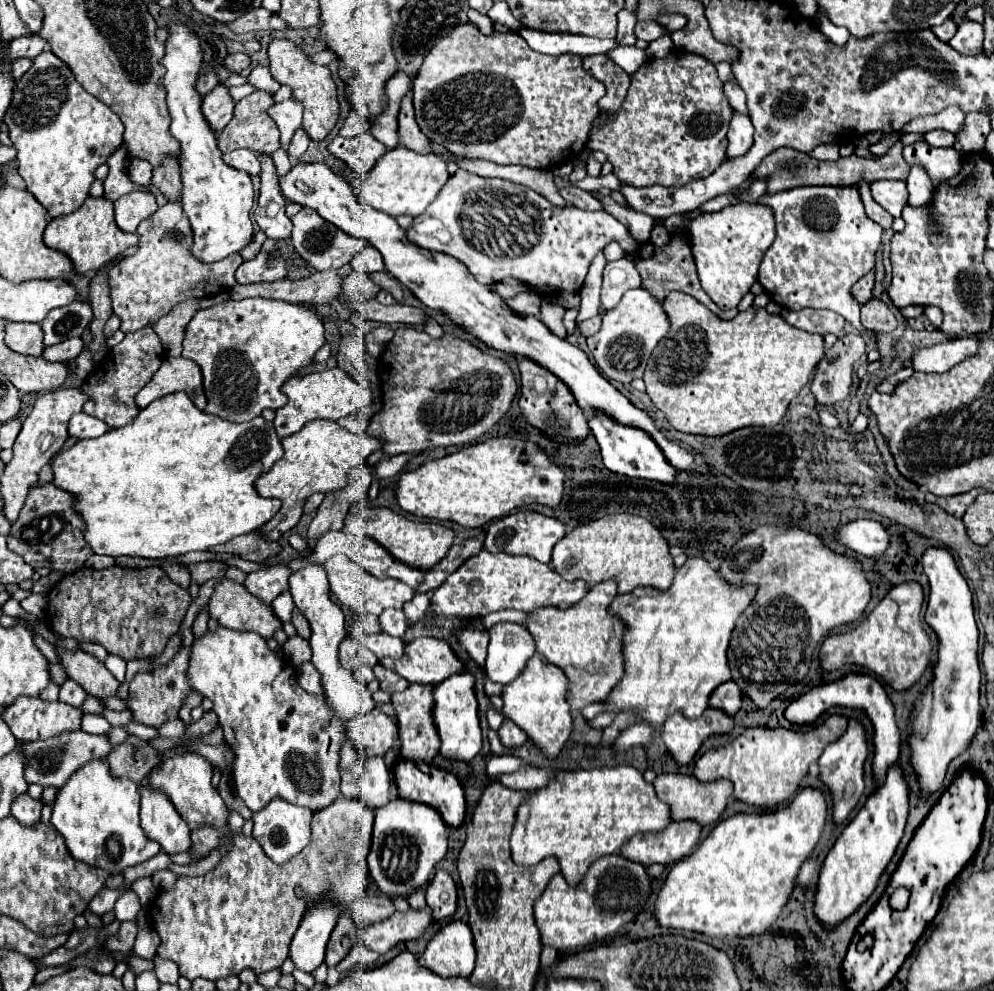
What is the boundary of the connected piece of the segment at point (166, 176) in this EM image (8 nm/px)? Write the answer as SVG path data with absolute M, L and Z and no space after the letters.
M168 155L160 167L152 173L152 185L158 187L170 201L180 201L180 165L178 161Z

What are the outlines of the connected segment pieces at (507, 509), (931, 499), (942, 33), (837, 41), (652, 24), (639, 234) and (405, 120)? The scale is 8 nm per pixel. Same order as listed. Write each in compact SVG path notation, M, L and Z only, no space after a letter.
M496 437L402 473L396 487L396 501L410 515L432 521L454 521L466 529L474 529L506 517L522 505L540 503L556 507L562 491L564 471L552 465L536 443Z
M972 489L968 493L960 493L956 497L934 497L934 495L926 495L926 501L928 503L936 503L938 507L942 507L948 515L954 515L954 517L962 517L966 507L978 497L978 491Z
M946 19L940 27L934 27L932 29L932 33L936 33L936 37L940 39L940 41L950 41L952 37L954 37L954 33L956 33L956 23L952 21L952 19Z
M818 15L818 25L820 25L820 31L822 31L834 45L846 47L848 39L850 39L850 33L848 33L846 29L838 29L836 25L832 25L832 23L828 21L828 17L822 17L822 15Z
M638 21L634 27L634 35L636 35L636 39L644 39L650 43L650 41L654 41L666 33L660 25L656 25L656 21Z
M592 191L592 195L604 203L604 207L606 207L608 213L612 213L618 221L624 221L624 223L630 227L630 233L634 233L636 239L646 241L646 239L650 237L650 229L652 229L652 225L654 225L654 219L652 219L650 215L638 213L638 211L634 211L634 209L630 211L630 209L626 209L626 207L622 209L622 205L618 205L610 195L600 195L598 191Z
M412 89L402 97L402 105L398 111L398 137L400 137L400 145L418 153L434 153L438 155L428 137L424 133L420 133L418 123L414 119L414 107L412 107Z

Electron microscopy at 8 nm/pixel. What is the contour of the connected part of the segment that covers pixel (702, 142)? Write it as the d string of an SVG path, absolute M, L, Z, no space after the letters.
M672 49L666 59L646 59L630 75L630 89L622 109L614 113L614 121L610 121L606 129L590 129L586 147L590 151L606 153L608 161L614 165L612 173L626 185L684 185L708 177L724 161L728 147L726 133L732 115L734 109L724 95L724 83L718 79L716 67L704 57Z

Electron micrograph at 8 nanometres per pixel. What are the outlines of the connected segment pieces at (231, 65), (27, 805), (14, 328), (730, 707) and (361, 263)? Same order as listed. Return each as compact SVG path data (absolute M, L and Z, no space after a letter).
M232 53L232 55L226 57L224 67L226 67L228 71L232 71L232 73L240 73L242 69L250 67L250 57L248 57L246 53Z
M22 793L22 797L18 797L18 801L14 801L14 805L10 807L10 815L16 817L22 825L32 827L40 821L40 809L42 801L36 801L28 793Z
M8 323L4 343L22 355L38 357L44 351L42 345L42 329L34 323Z
M734 681L722 683L710 695L710 707L712 709L720 709L720 711L724 711L730 717L734 717L738 713L740 703L742 703L742 693L740 693L740 689L738 689L738 685Z
M366 245L352 261L354 271L360 273L376 273L376 271L384 271L384 261L382 255L378 253L378 249L374 249L372 245Z

